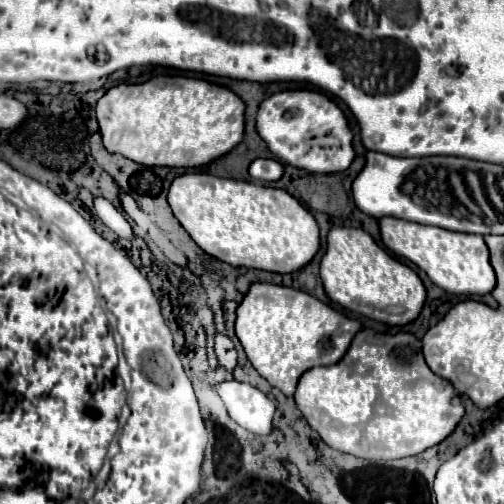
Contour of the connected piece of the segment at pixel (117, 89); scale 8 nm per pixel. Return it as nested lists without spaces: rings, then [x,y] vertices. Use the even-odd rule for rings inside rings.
[[[155,76],[143,84],[117,84],[97,102],[97,122],[103,146],[145,166],[203,166],[231,152],[243,138],[245,102],[231,90],[189,76]]]

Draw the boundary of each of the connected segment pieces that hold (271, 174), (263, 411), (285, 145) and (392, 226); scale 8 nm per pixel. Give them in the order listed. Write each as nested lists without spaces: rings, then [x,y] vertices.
[[[257,158],[251,166],[249,166],[249,174],[257,180],[265,180],[265,182],[275,182],[283,176],[283,166],[273,160],[273,158]]]
[[[225,380],[215,384],[215,392],[239,426],[255,436],[267,436],[271,432],[275,404],[261,390],[237,380]]]
[[[315,88],[281,90],[263,100],[257,112],[257,132],[279,160],[309,172],[343,172],[355,158],[353,132],[343,110]]]
[[[381,218],[381,242],[397,256],[407,258],[419,270],[423,270],[433,284],[451,294],[483,296],[495,288],[495,272],[489,264],[489,250],[483,236],[451,232],[437,226],[413,224],[399,218]]]

